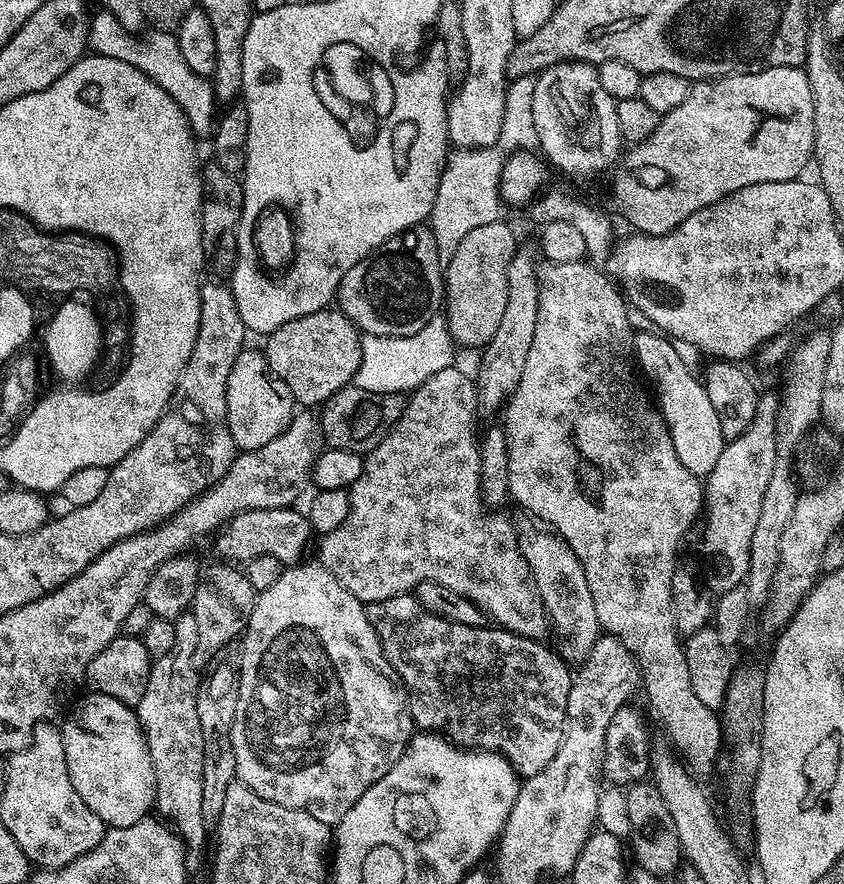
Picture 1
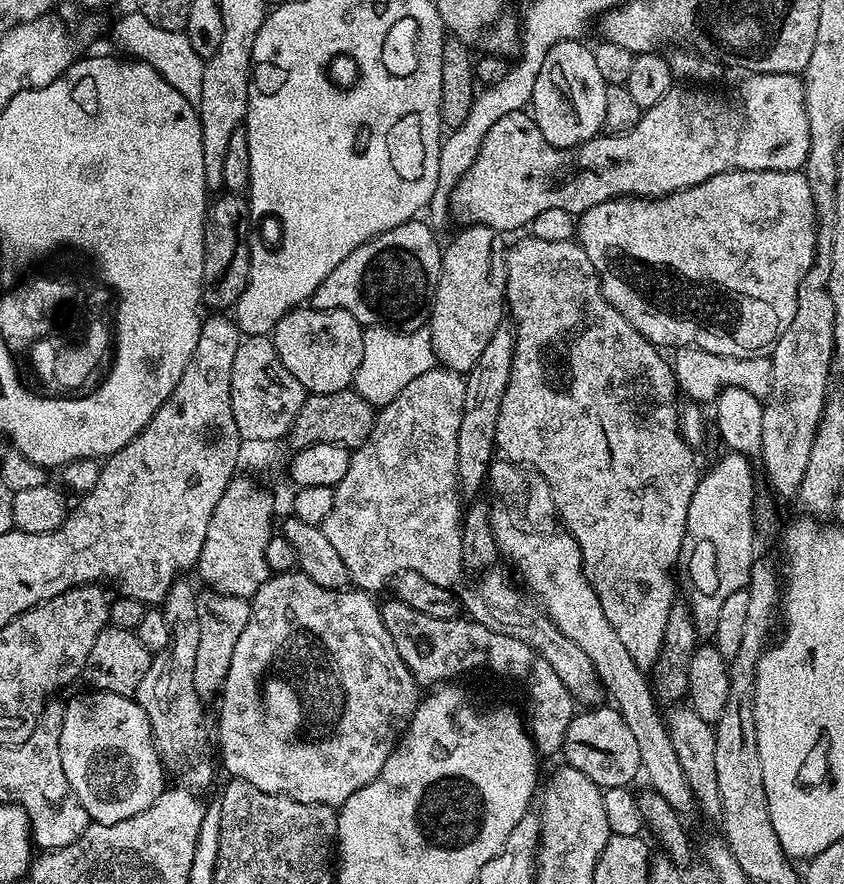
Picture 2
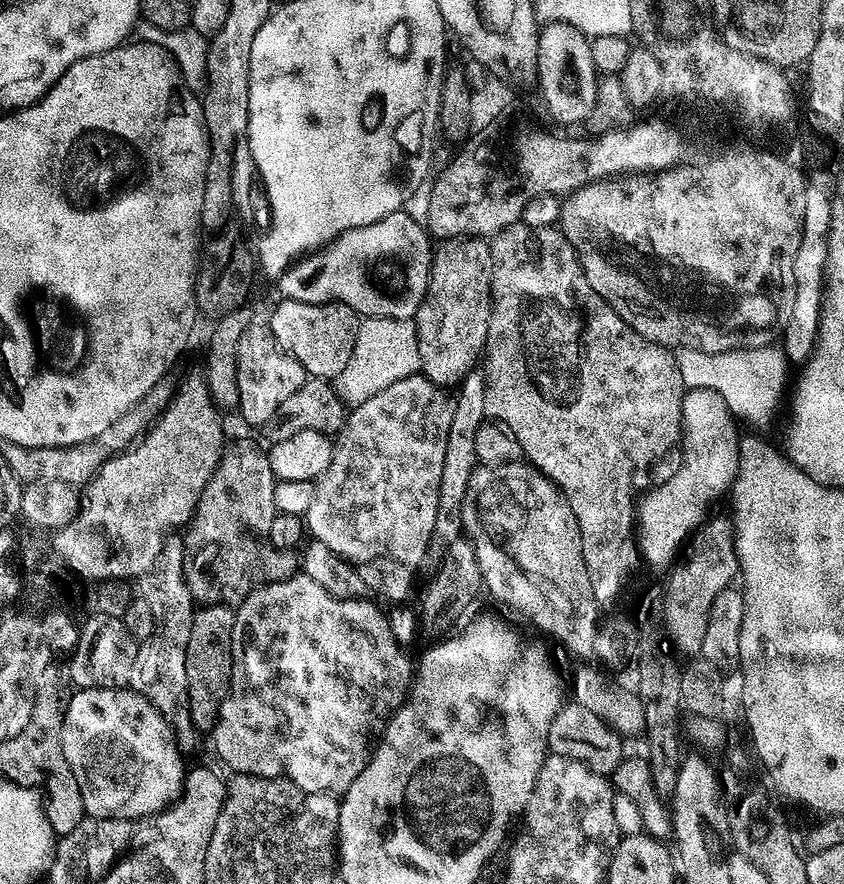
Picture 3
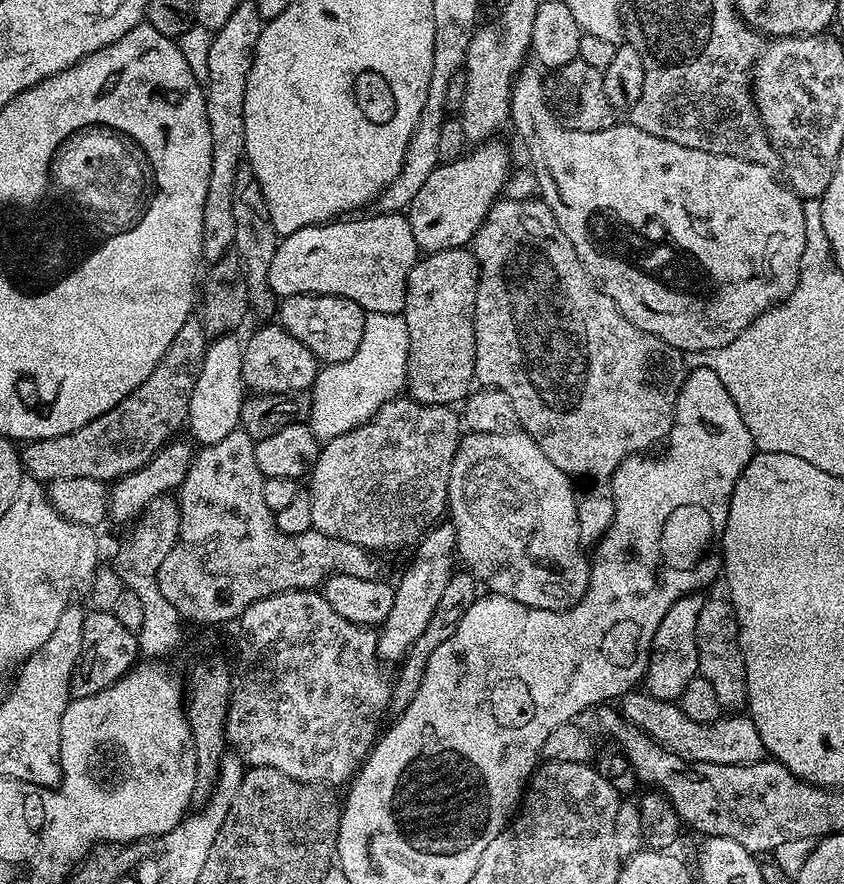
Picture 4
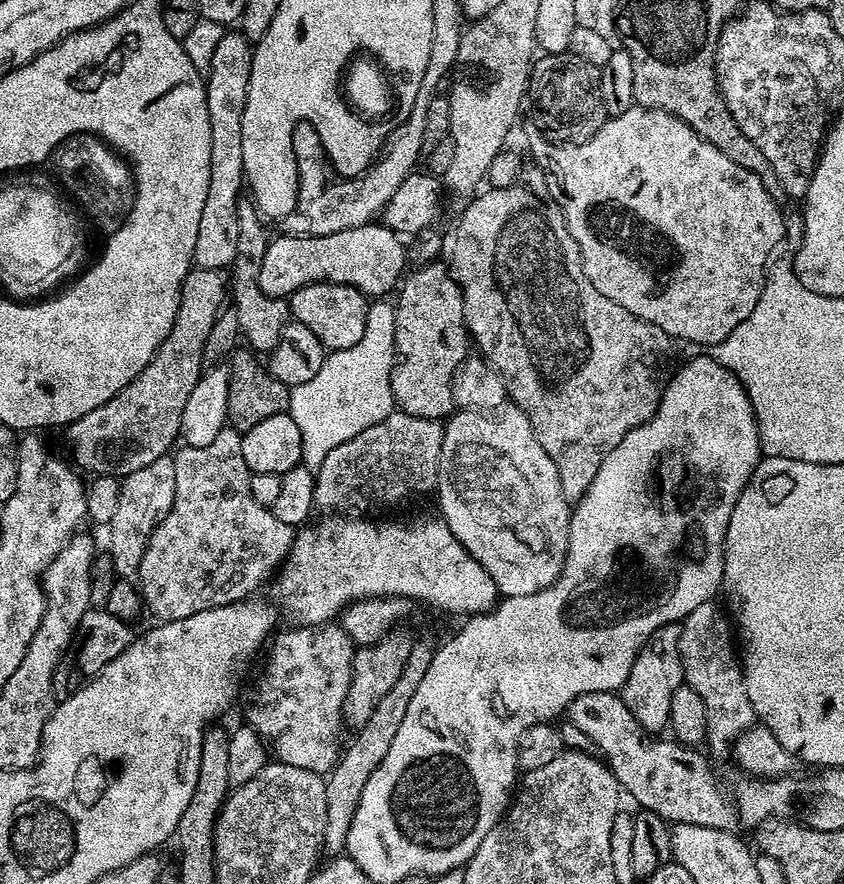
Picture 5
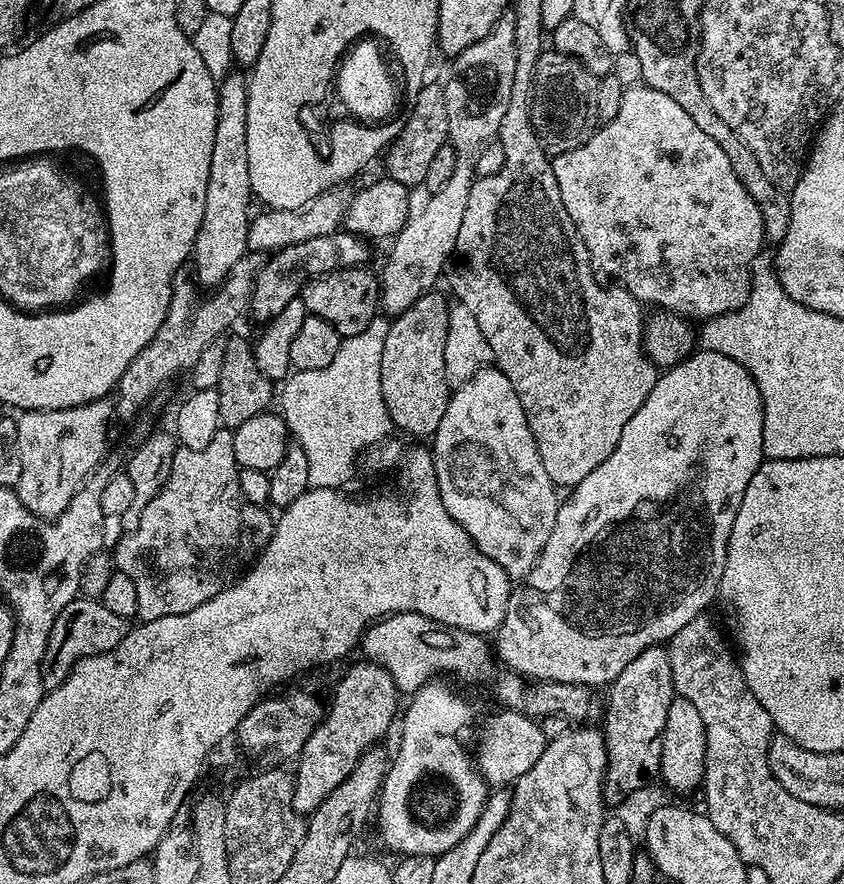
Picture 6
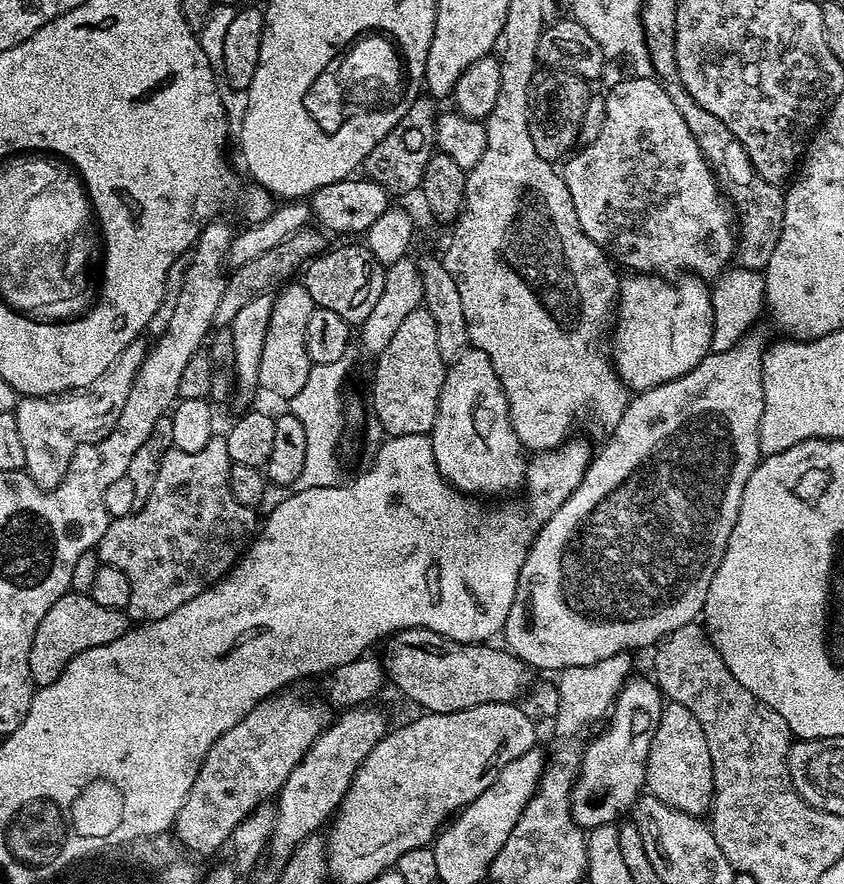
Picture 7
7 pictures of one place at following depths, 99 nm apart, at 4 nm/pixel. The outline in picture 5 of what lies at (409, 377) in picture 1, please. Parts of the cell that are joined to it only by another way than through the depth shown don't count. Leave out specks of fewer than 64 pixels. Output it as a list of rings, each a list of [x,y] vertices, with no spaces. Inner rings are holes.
[[[388,302],[369,303],[366,314],[366,334],[362,334],[354,346],[346,346],[329,351],[324,357],[322,370],[310,378],[310,382],[295,385],[288,394],[288,413],[294,418],[298,430],[302,430],[302,463],[310,469],[322,466],[326,454],[334,450],[334,446],[342,446],[342,442],[350,442],[354,434],[362,434],[370,426],[382,422],[394,410],[392,399],[392,361],[396,355],[394,346],[394,318],[396,309]]]

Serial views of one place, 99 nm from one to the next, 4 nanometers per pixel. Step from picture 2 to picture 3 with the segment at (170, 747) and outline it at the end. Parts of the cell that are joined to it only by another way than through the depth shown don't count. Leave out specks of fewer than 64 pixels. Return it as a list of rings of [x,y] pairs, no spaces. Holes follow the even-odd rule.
[[[169,535],[160,548],[156,561],[142,577],[144,592],[142,598],[150,605],[150,611],[154,613],[156,633],[140,644],[138,654],[134,658],[134,670],[130,670],[130,682],[128,687],[133,692],[143,692],[156,709],[168,720],[173,732],[176,734],[176,742],[181,749],[188,750],[196,744],[198,733],[192,727],[190,710],[188,709],[188,683],[186,682],[186,642],[190,642],[190,626],[192,625],[192,614],[194,601],[188,593],[184,582],[184,541],[179,535]]]

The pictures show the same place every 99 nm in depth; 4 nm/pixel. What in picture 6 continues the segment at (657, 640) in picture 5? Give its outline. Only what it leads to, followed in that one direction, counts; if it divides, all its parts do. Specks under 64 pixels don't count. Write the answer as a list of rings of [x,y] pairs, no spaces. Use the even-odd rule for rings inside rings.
[[[657,646],[642,650],[634,662],[626,662],[626,670],[618,674],[618,678],[607,685],[608,709],[603,709],[605,716],[602,731],[604,733],[604,745],[608,751],[608,774],[606,777],[606,792],[609,797],[628,796],[639,788],[644,788],[648,780],[656,780],[660,774],[660,751],[662,742],[660,735],[666,726],[666,714],[670,711],[670,702],[676,695],[674,678],[670,674],[670,658],[667,647]]]

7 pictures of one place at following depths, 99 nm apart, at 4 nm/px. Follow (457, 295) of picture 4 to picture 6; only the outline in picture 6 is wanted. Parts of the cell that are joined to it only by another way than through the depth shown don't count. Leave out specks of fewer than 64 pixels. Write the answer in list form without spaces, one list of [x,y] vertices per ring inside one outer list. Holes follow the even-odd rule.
[[[429,290],[424,293],[414,306],[410,306],[401,316],[395,317],[388,325],[388,333],[382,342],[382,398],[386,402],[386,410],[392,419],[393,429],[401,428],[412,436],[430,438],[438,430],[438,422],[442,422],[442,414],[446,414],[450,389],[446,378],[446,336],[448,334],[449,301],[439,296],[439,291]]]

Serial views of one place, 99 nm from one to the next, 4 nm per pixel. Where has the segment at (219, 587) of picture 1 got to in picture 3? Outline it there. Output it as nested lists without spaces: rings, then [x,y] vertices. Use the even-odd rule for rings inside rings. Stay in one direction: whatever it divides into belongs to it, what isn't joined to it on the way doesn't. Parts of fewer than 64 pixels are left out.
[[[220,604],[200,606],[193,611],[190,642],[186,642],[186,682],[188,709],[192,727],[197,733],[208,734],[216,727],[220,707],[232,685],[232,635],[235,611]]]

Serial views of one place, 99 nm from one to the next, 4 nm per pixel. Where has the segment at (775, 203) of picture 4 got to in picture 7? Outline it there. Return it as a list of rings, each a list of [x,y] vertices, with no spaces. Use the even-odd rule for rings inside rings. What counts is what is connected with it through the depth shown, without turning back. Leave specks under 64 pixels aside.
[[[632,74],[629,77],[629,80],[618,81],[609,92],[606,92],[606,122],[602,122],[602,130],[598,133],[598,138],[594,138],[594,142],[583,145],[575,154],[569,155],[563,165],[565,168],[562,168],[562,175],[570,190],[570,198],[574,198],[578,226],[582,226],[586,238],[590,238],[596,245],[603,248],[621,269],[624,267],[628,268],[624,270],[631,270],[636,274],[655,274],[665,278],[691,274],[699,276],[705,282],[715,281],[716,277],[733,263],[736,255],[738,228],[734,223],[734,209],[728,203],[728,197],[721,192],[719,184],[716,183],[716,175],[712,172],[712,167],[708,165],[704,151],[698,146],[694,134],[690,134],[690,126],[686,126],[686,118],[682,118],[682,114],[678,114],[678,106],[670,102],[670,94],[666,94],[664,84],[652,76]]]

